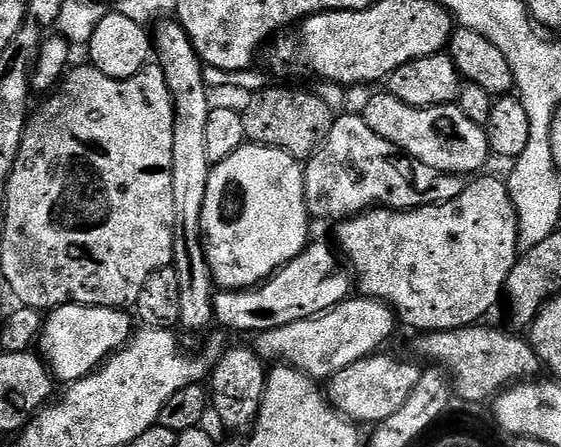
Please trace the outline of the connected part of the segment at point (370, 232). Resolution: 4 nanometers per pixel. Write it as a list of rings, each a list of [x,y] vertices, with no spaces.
[[[483,177],[476,179],[481,181],[473,185],[472,182],[465,184],[462,195],[450,203],[423,205],[417,209],[373,207],[335,226],[335,244],[354,274],[355,288],[357,285],[363,296],[391,306],[401,326],[409,325],[415,331],[426,333],[466,329],[484,319],[492,304],[499,297],[501,300],[518,256],[516,213],[512,209],[507,184],[503,180]]]

